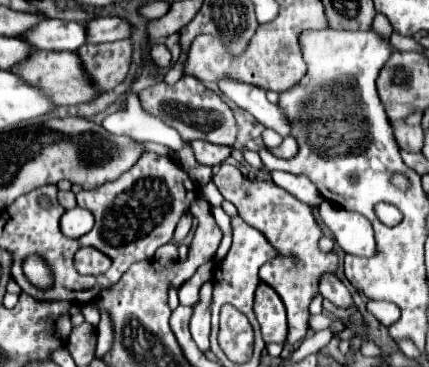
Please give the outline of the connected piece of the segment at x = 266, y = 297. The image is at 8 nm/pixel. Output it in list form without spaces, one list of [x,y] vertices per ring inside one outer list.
[[[260,281],[256,289],[256,299],[254,299],[254,311],[256,319],[262,327],[262,337],[266,343],[284,343],[284,337],[288,333],[288,323],[286,323],[286,309],[278,293]]]

